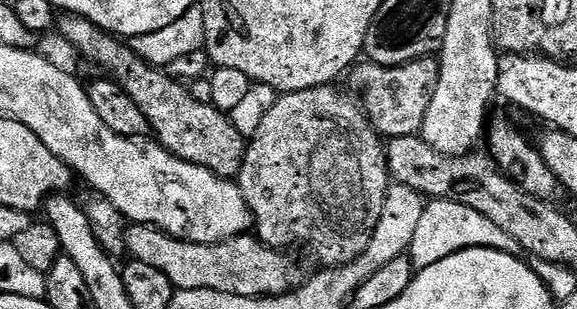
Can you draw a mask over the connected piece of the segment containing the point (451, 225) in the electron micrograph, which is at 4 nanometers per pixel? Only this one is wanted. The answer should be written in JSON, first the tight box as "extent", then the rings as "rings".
{"extent":[407,200,519,271],"rings":[[[433,200],[428,203],[423,212],[419,224],[415,227],[415,240],[411,240],[407,251],[408,257],[413,259],[414,271],[431,268],[431,264],[439,264],[447,256],[451,256],[460,250],[470,250],[475,246],[487,246],[492,250],[505,250],[509,254],[517,254],[519,247],[517,242],[499,224],[495,224],[483,216],[483,212],[477,212],[475,208],[469,208],[467,204],[459,204],[448,200]]]}

